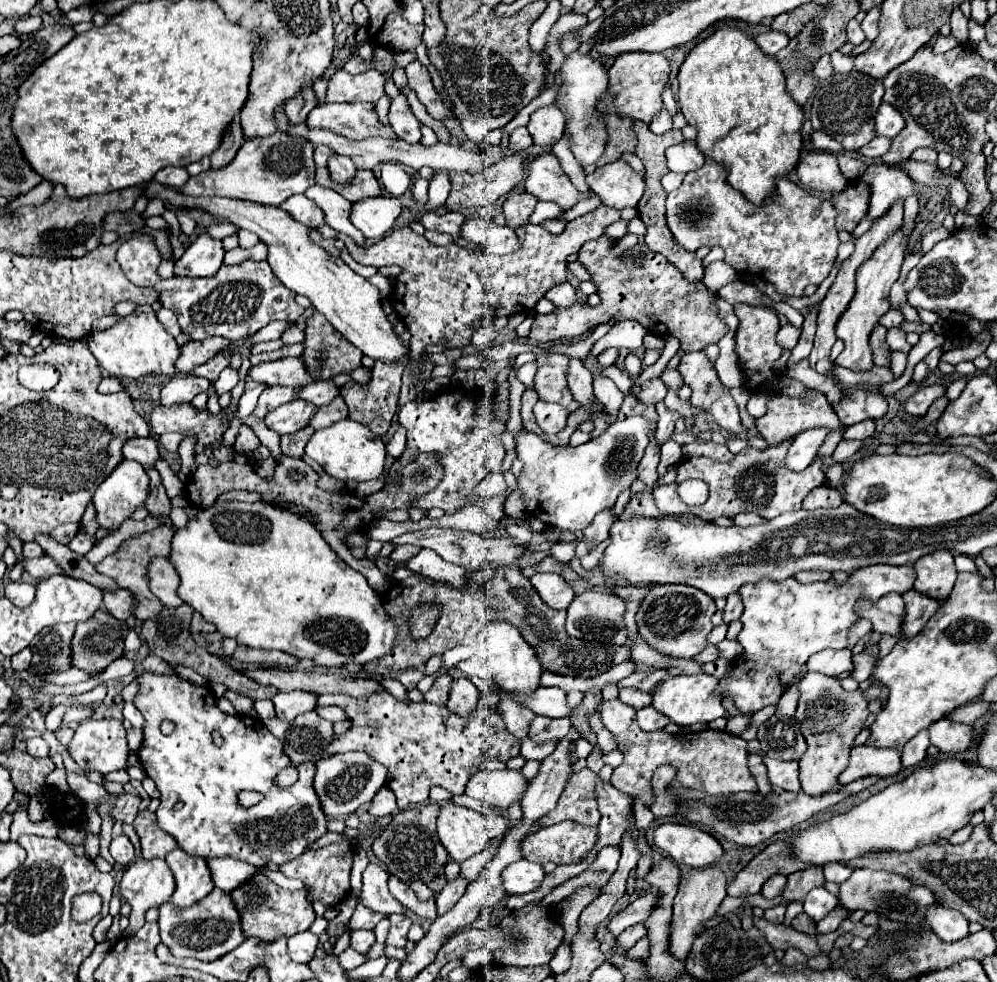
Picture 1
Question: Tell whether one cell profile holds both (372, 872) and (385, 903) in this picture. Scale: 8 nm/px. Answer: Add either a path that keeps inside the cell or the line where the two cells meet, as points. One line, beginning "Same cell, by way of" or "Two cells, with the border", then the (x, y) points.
Same cell, by way of (377, 902)

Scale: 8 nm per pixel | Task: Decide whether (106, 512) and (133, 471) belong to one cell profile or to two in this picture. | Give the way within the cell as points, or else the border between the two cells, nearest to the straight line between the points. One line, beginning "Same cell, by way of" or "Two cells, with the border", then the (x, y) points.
Same cell, by way of (118, 489)

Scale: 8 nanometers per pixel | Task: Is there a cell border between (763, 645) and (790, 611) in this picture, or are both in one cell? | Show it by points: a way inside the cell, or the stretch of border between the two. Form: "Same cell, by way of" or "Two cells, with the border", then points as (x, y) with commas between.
Same cell, by way of (784, 636)

